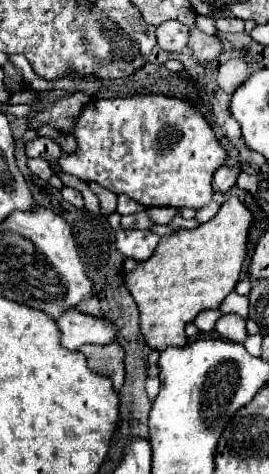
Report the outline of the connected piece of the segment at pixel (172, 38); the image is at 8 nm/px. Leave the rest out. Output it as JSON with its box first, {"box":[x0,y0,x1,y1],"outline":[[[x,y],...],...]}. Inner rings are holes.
{"box":[157,20,189,52],"outline":[[[169,20],[157,26],[157,44],[165,52],[183,52],[187,40],[189,40],[189,28],[177,20]]]}

